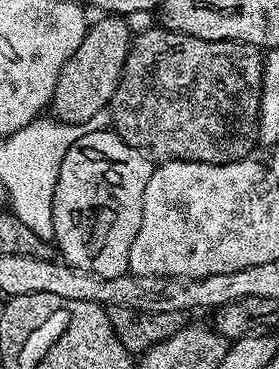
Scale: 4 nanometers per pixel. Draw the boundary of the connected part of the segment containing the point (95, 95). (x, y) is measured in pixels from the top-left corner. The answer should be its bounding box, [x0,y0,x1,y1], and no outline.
[51,16,130,126]

